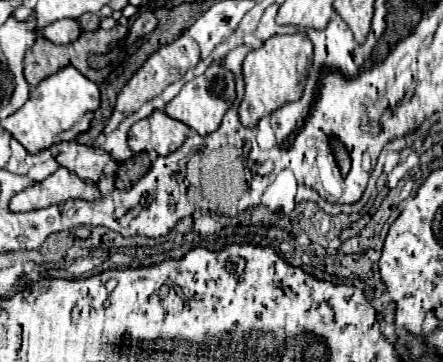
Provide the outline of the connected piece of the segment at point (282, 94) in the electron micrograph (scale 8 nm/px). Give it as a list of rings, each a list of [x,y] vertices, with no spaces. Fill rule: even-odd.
[[[305,33],[279,35],[267,39],[259,49],[251,51],[243,61],[243,81],[245,95],[239,105],[239,121],[245,127],[255,127],[261,117],[267,117],[277,107],[297,101],[301,97],[301,87],[307,79],[307,69],[313,59],[313,45]]]

